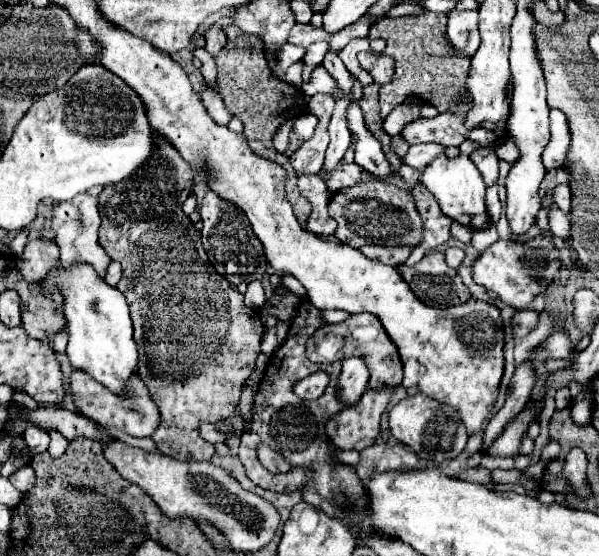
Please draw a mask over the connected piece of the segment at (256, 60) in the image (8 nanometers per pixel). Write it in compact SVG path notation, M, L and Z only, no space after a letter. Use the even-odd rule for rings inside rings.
M227 26L227 46L221 50L217 62L217 86L219 94L231 114L235 114L243 122L243 134L255 154L281 162L281 154L273 146L273 136L277 128L287 122L307 114L305 96L293 84L277 78L267 66L265 52L261 50L261 38L241 32L237 26Z

